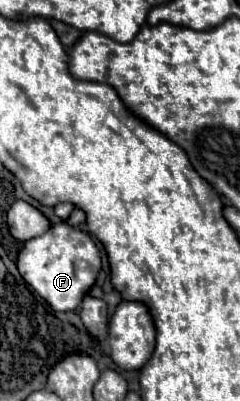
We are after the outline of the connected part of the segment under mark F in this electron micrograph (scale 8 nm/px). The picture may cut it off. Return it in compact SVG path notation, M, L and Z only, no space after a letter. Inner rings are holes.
M61 221L43 235L33 237L25 243L17 259L17 269L25 283L31 285L31 289L39 293L53 311L75 311L97 279L97 273L101 269L101 251L89 233Z

